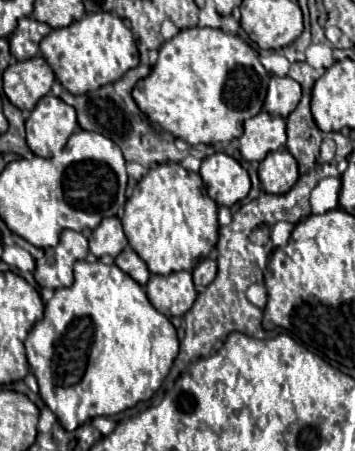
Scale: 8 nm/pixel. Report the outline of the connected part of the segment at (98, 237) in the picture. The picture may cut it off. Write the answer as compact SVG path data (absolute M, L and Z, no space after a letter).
M106 218L102 220L102 224L98 228L92 230L90 234L90 252L100 258L104 254L116 258L118 252L122 252L122 248L128 244L122 224L118 218Z

